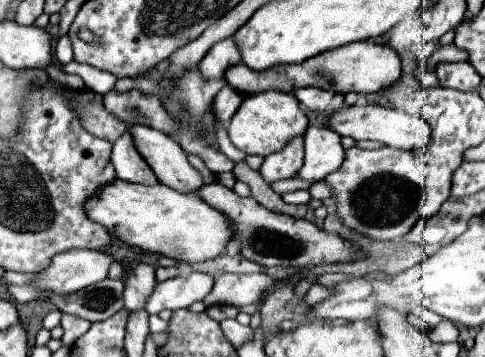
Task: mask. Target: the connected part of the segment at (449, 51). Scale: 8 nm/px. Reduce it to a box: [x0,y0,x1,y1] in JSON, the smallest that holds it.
[427,43,465,71]

